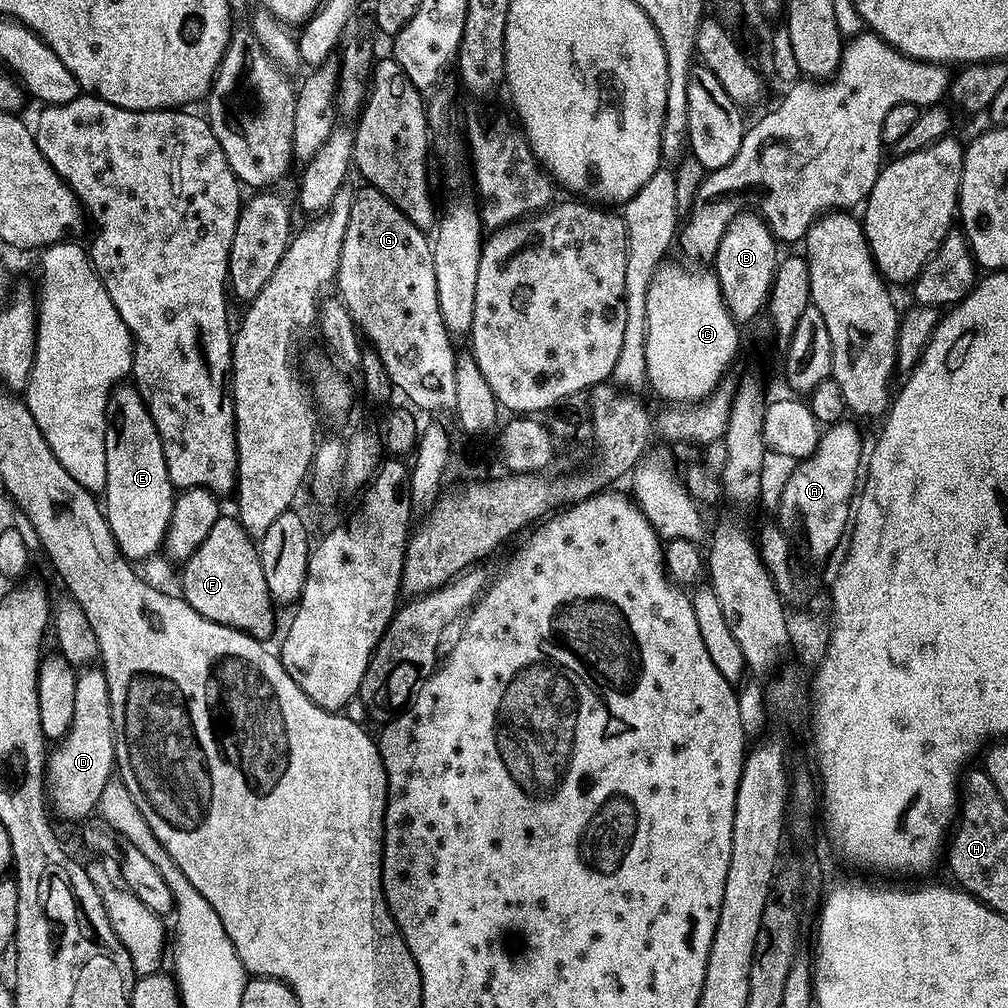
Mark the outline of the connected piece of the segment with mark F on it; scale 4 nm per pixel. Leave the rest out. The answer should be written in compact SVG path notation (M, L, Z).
M221 514L218 522L210 526L210 534L206 534L202 546L194 550L191 558L183 561L182 568L184 573L180 576L180 584L184 587L183 595L192 608L198 610L198 614L219 624L237 628L239 632L246 632L261 642L269 639L267 636L276 628L276 616L272 613L274 601L266 586L266 574L262 574L260 549L257 541L249 536L235 515Z

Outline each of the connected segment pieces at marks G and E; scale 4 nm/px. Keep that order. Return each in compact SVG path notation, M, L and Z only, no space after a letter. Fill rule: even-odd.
M364 186L356 192L356 201L350 210L350 222L346 226L346 238L342 238L342 254L338 262L338 270L336 271L335 287L340 288L338 292L339 299L344 301L344 305L348 308L353 320L356 321L359 331L363 333L371 347L380 356L381 362L384 364L393 385L397 389L400 388L413 400L417 409L425 408L428 412L440 412L443 408L448 410L455 409L456 395L454 394L454 374L456 373L457 349L452 349L453 341L450 339L450 333L446 330L446 326L442 322L442 314L438 306L438 286L434 282L434 258L432 257L432 244L426 237L425 229L414 226L414 222L410 222L410 218L405 212L395 208L382 193L374 187Z
M121 382L113 388L108 399L108 417L106 418L106 486L102 493L102 509L114 534L114 542L120 547L120 553L130 562L144 560L147 556L159 553L164 547L164 535L168 533L170 516L178 495L167 473L167 462L162 450L159 432L152 421L149 405L138 387Z

